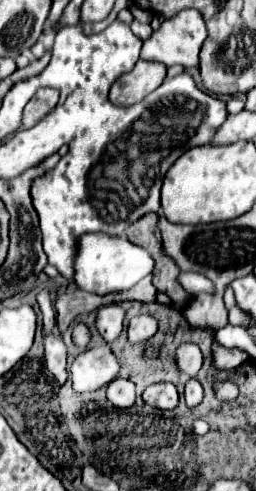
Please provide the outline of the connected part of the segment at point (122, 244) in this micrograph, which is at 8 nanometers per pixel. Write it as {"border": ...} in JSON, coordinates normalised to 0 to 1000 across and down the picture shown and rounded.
{"border":[[[328,477],[305,493],[305,517],[289,534],[297,550],[297,582],[367,595],[367,599],[430,599],[430,595],[477,595],[508,591],[523,578],[539,578],[563,562],[578,562],[602,546],[602,530],[570,509],[516,497],[500,485],[453,485],[422,477]]]}

